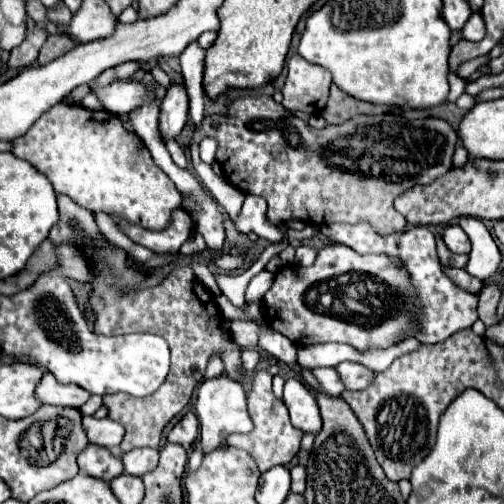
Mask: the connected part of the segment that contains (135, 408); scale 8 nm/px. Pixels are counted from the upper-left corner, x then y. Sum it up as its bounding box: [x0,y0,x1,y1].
[50,194,242,452]

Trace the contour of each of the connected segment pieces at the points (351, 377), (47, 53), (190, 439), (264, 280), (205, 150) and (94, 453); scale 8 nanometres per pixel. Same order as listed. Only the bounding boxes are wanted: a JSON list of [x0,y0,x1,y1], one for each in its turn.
[[334,362,374,390],[38,34,76,64],[168,412,198,446],[246,270,274,302],[200,138,216,164],[78,444,124,482]]

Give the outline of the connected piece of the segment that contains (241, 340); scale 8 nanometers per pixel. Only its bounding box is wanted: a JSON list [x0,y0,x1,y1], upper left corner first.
[230,320,258,348]

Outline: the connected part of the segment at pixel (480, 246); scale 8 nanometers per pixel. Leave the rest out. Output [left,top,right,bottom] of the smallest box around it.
[458,218,500,282]

